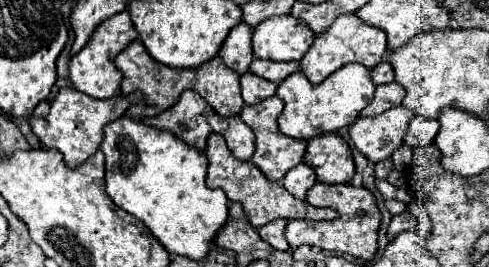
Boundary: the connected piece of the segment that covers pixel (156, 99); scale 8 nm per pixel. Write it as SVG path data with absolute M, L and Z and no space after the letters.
M136 39L132 41L118 57L116 57L116 67L124 73L124 81L122 81L122 95L130 95L134 91L142 91L144 95L144 101L136 107L132 107L132 117L154 117L154 115L160 115L162 111L170 109L182 91L186 89L194 89L198 91L212 107L218 115L222 117L232 117L232 115L238 115L242 111L242 105L244 105L244 99L242 99L242 91L240 91L240 75L232 69L228 69L224 65L224 61L216 55L214 59L210 59L208 63L200 65L198 69L172 69L168 65L160 65L156 63L148 51L144 49L142 41Z

